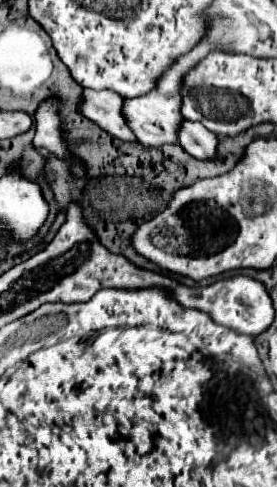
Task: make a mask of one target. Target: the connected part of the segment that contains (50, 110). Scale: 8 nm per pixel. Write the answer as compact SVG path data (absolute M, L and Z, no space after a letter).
M48 98L48 102L44 102L38 112L36 112L36 136L32 142L36 142L38 150L48 150L60 158L68 156L68 150L64 150L64 142L62 142L62 128L60 128L60 120L58 120L58 100Z

